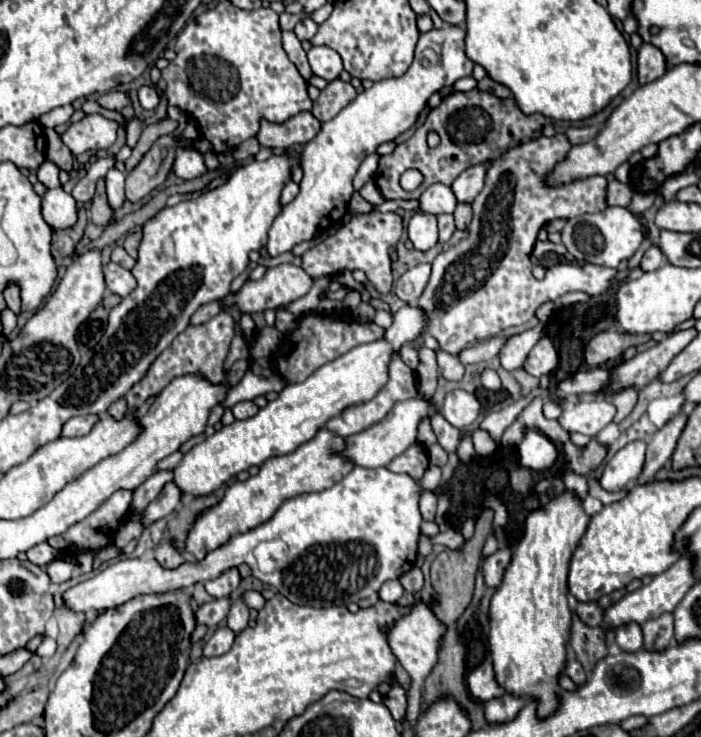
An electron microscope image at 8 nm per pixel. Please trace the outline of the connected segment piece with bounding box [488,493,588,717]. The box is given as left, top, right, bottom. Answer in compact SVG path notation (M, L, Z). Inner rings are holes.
M560 493L554 497L548 505L532 511L526 517L524 535L514 545L512 561L504 573L502 585L496 589L492 603L490 603L490 651L494 659L494 671L498 677L498 683L508 693L522 693L528 697L538 697L538 715L548 717L554 711L554 705L558 705L556 693L556 677L562 673L562 665L566 663L566 643L570 639L570 605L568 605L568 565L574 549L578 547L578 541L582 533L586 531L588 517L582 509L582 503L578 497L570 493Z

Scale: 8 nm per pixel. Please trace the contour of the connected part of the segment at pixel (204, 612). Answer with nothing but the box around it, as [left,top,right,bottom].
[196,597,232,627]

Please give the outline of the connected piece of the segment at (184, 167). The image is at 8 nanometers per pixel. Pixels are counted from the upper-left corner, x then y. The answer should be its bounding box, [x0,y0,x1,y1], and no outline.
[172,151,206,181]

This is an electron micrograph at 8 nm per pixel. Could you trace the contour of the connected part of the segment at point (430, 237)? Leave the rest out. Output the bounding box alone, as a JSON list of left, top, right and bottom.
[408,213,438,251]

